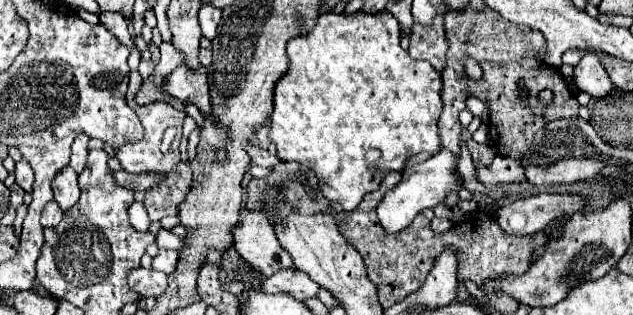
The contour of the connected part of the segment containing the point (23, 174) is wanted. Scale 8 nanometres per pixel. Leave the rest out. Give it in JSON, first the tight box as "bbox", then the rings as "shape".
{"bbox":[16,159,34,193],"shape":[[[20,159],[18,163],[16,163],[16,183],[26,191],[26,193],[30,193],[32,191],[32,183],[34,183],[34,171],[32,171],[32,167],[28,165],[28,161],[26,159]]]}

